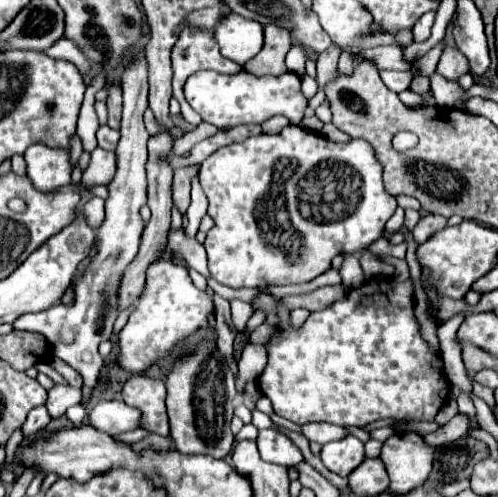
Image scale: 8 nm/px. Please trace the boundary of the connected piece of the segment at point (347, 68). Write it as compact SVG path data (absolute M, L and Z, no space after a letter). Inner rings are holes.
M342 52L340 56L340 62L338 62L338 70L346 76L350 76L354 72L354 56L348 54L348 52Z

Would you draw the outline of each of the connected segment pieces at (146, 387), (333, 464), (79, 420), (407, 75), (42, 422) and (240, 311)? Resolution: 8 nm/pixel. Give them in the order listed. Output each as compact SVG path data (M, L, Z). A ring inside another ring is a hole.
M132 374L124 388L122 400L128 406L134 406L142 412L140 428L148 432L156 432L160 436L170 434L168 416L166 416L166 386L158 378L148 378L146 374Z
M346 436L344 440L326 444L322 448L320 458L330 472L336 472L340 476L348 476L366 458L364 456L364 442L360 442L356 436Z
M76 404L67 410L65 415L75 424L74 426L80 427L83 425L83 419L85 419L86 412L80 404Z
M380 70L380 78L390 90L402 92L402 90L410 88L414 74L412 72L398 72L398 70Z
M44 406L40 408L34 408L30 414L28 414L28 420L24 422L22 426L22 434L24 438L32 438L40 432L44 432L44 428L50 424L50 416L48 416L48 410Z
M238 299L230 301L231 320L236 330L244 330L250 317L254 313L252 305Z

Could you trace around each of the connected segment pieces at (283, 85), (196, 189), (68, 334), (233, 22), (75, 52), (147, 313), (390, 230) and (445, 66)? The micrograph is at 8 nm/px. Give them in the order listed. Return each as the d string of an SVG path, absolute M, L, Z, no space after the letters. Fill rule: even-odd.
M204 70L204 72L198 72L188 78L188 82L184 86L184 94L186 94L186 100L190 102L190 106L202 116L202 120L214 124L216 128L234 128L240 124L262 124L264 120L268 120L276 114L290 118L292 124L300 124L304 118L304 110L308 108L308 98L302 94L302 88L300 88L300 78L296 78L296 74L292 74L292 72L286 72L282 76L256 78L254 74L248 74L244 70L240 70L238 74L232 74L232 76Z
M194 174L192 176L192 204L190 204L188 212L186 212L186 218L188 218L186 234L188 234L188 238L194 238L196 236L198 226L200 226L200 220L206 214L206 210L208 210L208 198L202 192L202 186L198 182L198 174Z
M138 54L130 66L124 68L122 90L124 90L124 112L122 112L122 128L120 128L120 144L116 148L116 174L108 184L108 200L106 200L106 218L96 230L96 254L90 258L88 268L74 280L74 300L66 304L52 306L48 310L36 314L22 314L16 318L14 328L40 332L48 338L52 346L52 354L68 362L76 368L86 386L94 386L98 372L104 364L98 354L98 344L102 340L110 340L114 322L118 318L116 310L116 290L120 288L120 278L132 258L138 254L140 234L144 230L144 220L140 216L140 208L146 204L146 142L150 134L144 128L142 114L148 108L148 64L144 54Z
M234 12L224 16L216 24L214 38L220 46L222 56L238 62L240 66L244 66L250 58L254 58L264 44L262 24L252 22L248 18L240 18Z
M60 38L56 46L52 46L50 50L46 50L46 54L52 56L52 58L66 58L66 60L70 60L72 64L76 64L80 68L82 74L90 72L90 62L80 52L80 48L72 40L68 40L68 38Z
M161 258L148 268L146 290L136 302L136 310L128 318L128 324L120 330L120 356L118 362L128 372L144 372L158 362L180 340L194 334L198 328L208 326L208 312L214 308L212 298L192 284L186 268L170 264Z
M397 207L396 212L394 212L394 216L392 216L392 218L390 218L390 220L386 223L384 228L385 234L392 235L403 226L404 214L405 210Z
M446 46L438 62L438 72L448 80L458 80L468 72L468 60L464 58L464 54L460 54L460 50Z

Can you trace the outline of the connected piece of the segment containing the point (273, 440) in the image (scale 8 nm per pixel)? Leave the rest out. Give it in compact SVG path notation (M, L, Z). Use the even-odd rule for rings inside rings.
M260 430L258 450L266 462L282 464L288 468L296 466L304 460L298 446L288 436L284 436L282 432L276 432L276 430Z

